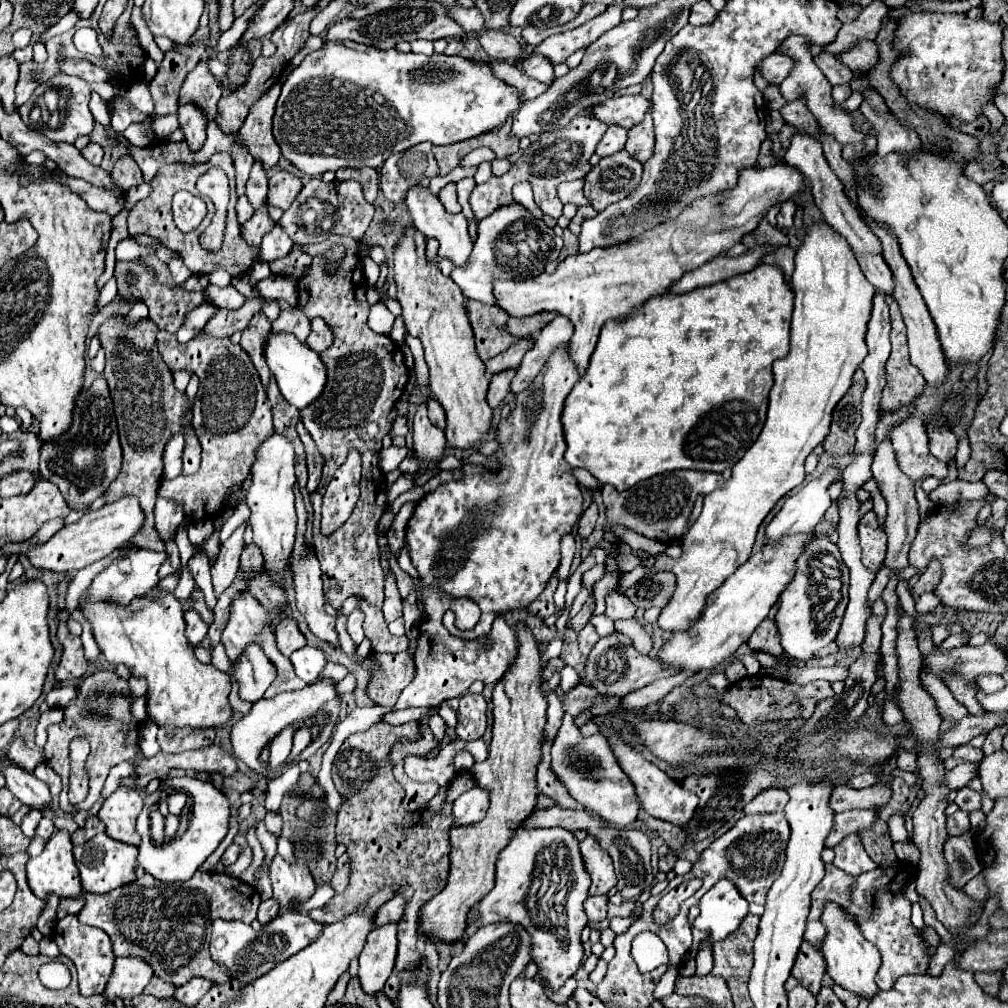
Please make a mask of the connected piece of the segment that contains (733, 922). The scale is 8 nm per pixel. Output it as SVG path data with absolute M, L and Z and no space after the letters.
M718 881L700 899L700 915L692 921L692 927L706 933L706 939L716 943L734 933L742 919L748 915L748 901L738 893L732 881Z

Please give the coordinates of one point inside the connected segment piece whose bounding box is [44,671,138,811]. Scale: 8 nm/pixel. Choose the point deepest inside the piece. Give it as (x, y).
(101, 713)

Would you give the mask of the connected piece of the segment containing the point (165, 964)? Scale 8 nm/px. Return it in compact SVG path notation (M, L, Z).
M196 871L192 879L176 881L176 883L164 883L164 881L156 881L156 877L152 877L152 875L144 875L134 883L114 889L112 893L84 893L84 907L78 913L78 919L84 925L94 925L104 931L108 927L106 933L112 939L116 957L122 957L122 955L124 957L128 957L128 955L142 957L152 965L154 975L180 987L180 985L188 983L194 975L214 979L216 983L228 983L232 979L232 977L228 977L228 973L224 973L224 969L220 969L220 965L216 965L216 961L212 961L212 957L208 953L212 921L222 917L222 919L240 919L244 923L252 923L256 919L258 905L260 905L260 893L256 891L256 887L252 887L236 877L230 877L226 873Z

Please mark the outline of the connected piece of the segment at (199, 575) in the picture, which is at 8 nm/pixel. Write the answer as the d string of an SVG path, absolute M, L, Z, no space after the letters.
M198 549L196 555L188 561L188 567L190 567L192 575L194 575L196 585L204 591L206 605L208 605L210 609L214 609L216 605L216 593L214 593L214 589L212 589L212 577L210 577L210 567L212 567L212 565L210 565L210 559L208 559L206 551L204 551L204 549Z

